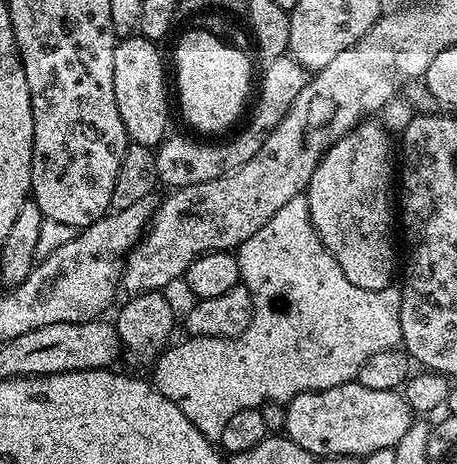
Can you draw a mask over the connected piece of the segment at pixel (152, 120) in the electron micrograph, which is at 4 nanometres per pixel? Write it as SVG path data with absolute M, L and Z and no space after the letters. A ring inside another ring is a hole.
M130 35L128 37L122 37L117 42L115 47L115 103L119 107L119 119L123 119L123 127L127 131L130 142L135 145L147 145L150 147L156 147L165 140L167 134L170 132L169 129L169 97L171 101L171 93L165 90L165 61L161 58L158 42L148 41L146 37L140 35Z

